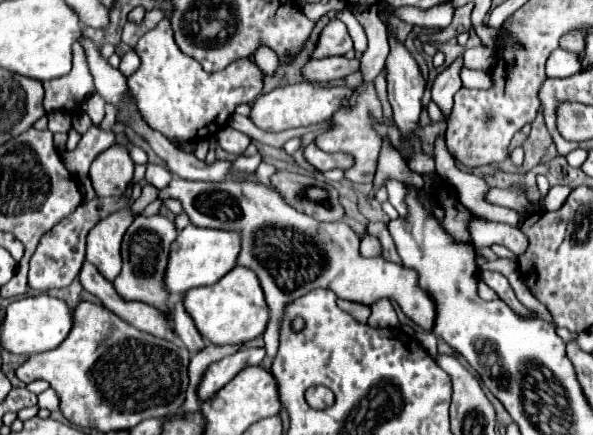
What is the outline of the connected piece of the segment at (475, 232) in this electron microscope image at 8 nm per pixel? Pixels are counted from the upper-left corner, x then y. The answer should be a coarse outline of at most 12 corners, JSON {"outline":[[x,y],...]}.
{"outline":[[482,216],[470,220],[475,251],[498,259],[490,244],[502,244],[516,256],[528,240],[520,228]]}

